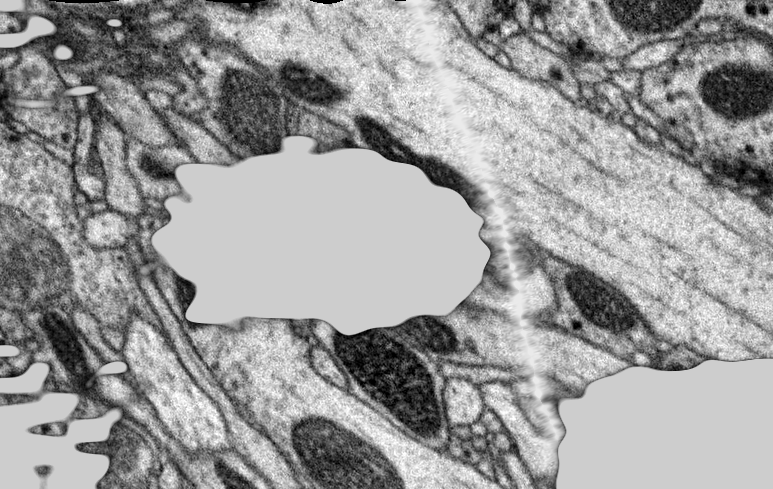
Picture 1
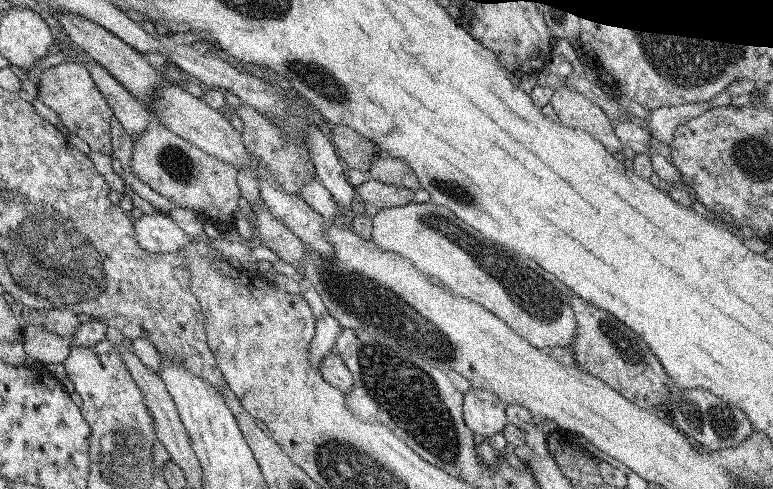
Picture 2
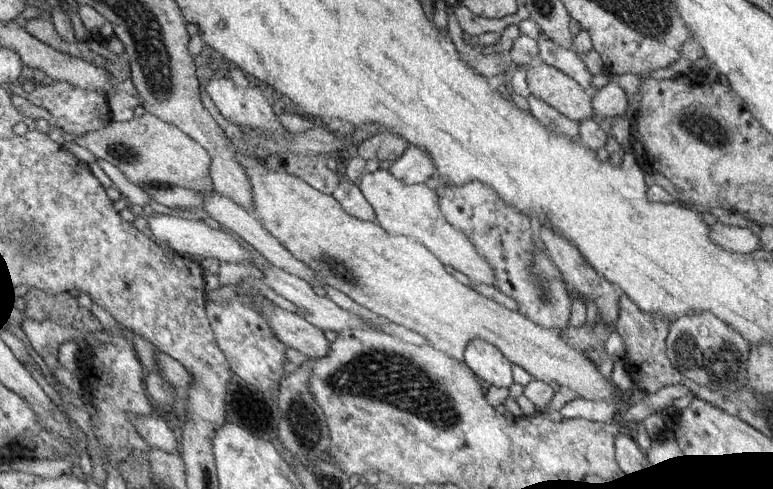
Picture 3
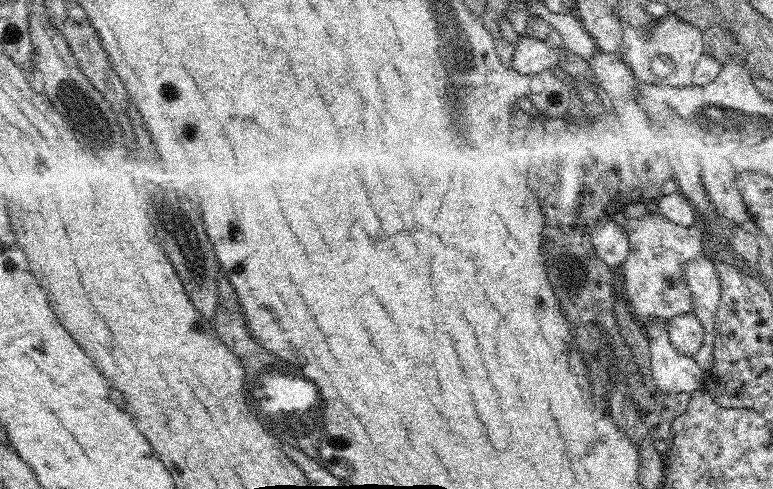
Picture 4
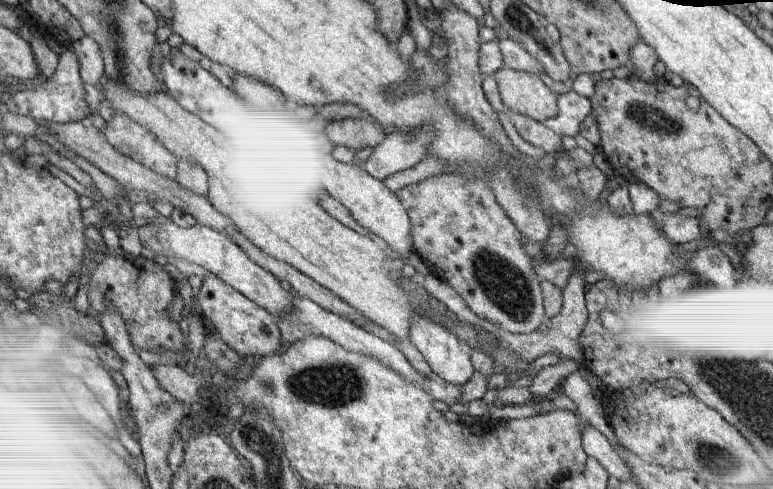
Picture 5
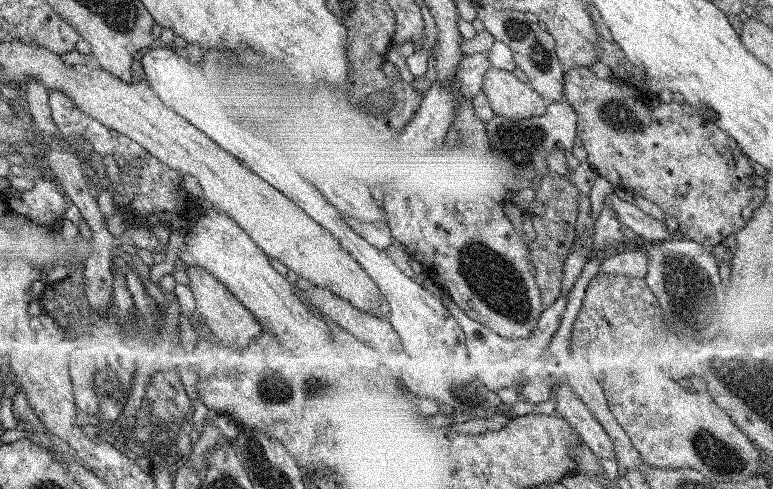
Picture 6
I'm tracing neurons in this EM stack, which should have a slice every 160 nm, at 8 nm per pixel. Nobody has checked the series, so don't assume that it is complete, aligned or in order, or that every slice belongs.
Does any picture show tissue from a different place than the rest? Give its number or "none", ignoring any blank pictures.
4

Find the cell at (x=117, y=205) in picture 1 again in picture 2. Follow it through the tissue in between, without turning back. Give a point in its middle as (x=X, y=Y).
(x=131, y=114)

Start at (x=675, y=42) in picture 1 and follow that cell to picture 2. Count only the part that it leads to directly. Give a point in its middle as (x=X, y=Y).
(x=663, y=121)

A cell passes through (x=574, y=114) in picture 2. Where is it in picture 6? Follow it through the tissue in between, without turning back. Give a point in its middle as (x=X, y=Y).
(x=508, y=95)

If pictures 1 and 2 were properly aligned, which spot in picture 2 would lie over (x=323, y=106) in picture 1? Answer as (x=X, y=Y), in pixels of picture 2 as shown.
(x=360, y=118)

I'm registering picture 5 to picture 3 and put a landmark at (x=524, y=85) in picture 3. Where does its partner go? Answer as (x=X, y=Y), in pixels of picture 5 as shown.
(x=497, y=87)

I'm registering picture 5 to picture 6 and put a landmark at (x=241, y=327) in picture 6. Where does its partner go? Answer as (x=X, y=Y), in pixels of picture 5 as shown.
(x=248, y=326)

